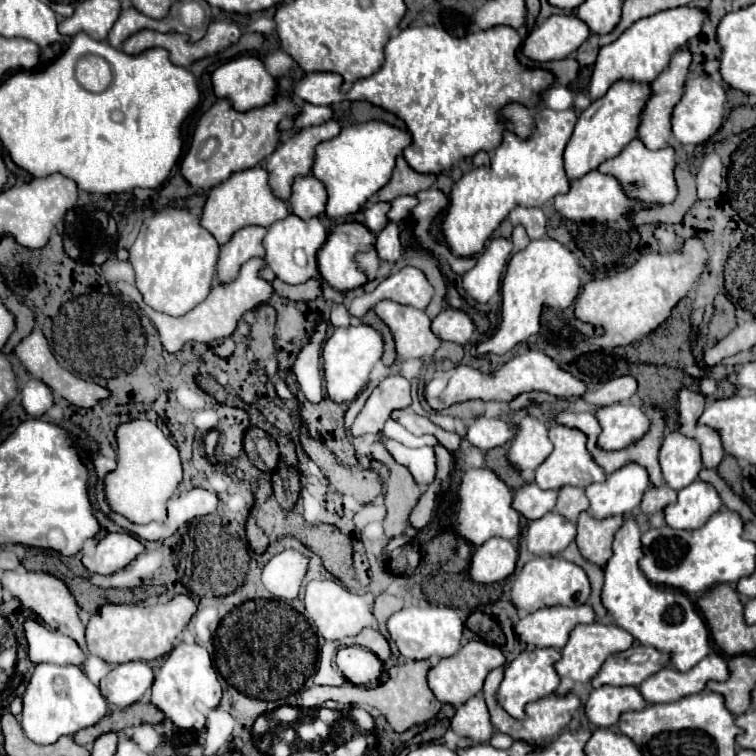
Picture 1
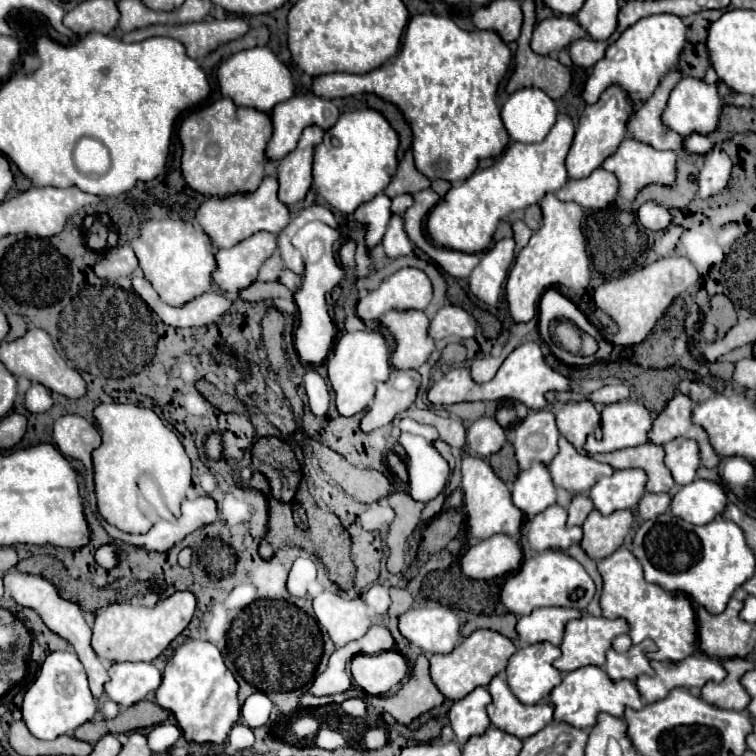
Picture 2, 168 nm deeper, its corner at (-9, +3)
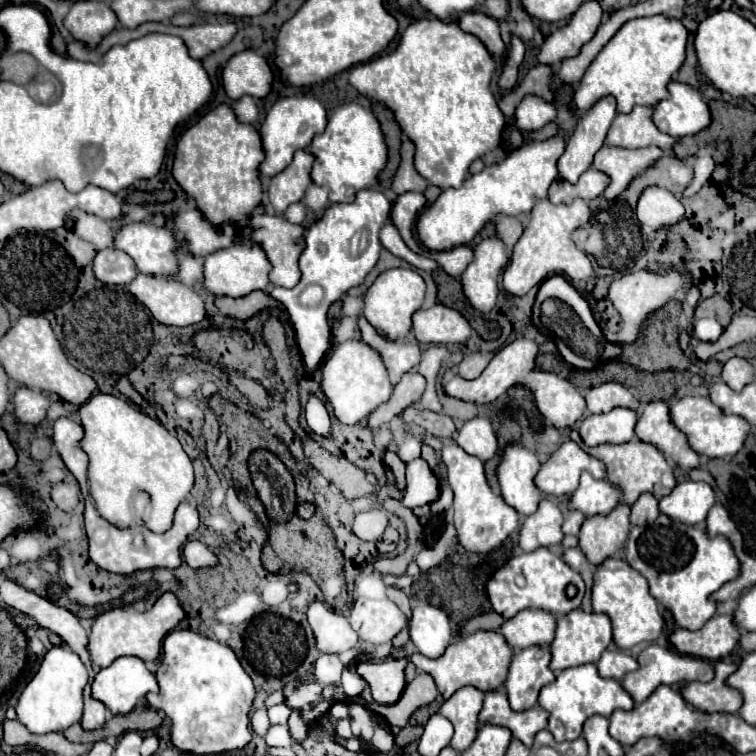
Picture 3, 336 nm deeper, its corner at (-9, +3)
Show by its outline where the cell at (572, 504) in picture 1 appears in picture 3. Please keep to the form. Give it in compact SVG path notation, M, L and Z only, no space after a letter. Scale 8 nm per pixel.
M570 511L570 513L566 515L566 519L564 519L562 531L564 531L564 533L570 533L570 535L578 535L580 525L582 525L584 519L586 519L586 515L584 515L582 511Z

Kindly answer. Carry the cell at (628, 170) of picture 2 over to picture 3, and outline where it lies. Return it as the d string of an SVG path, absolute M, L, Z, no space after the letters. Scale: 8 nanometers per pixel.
M604 145L596 153L592 163L594 169L610 177L610 185L606 187L604 197L608 201L616 199L620 191L624 191L624 187L628 187L628 183L632 183L632 179L640 175L640 171L644 171L644 167L652 167L652 163L660 159L660 155L664 155L664 151L658 147L624 149L624 147Z

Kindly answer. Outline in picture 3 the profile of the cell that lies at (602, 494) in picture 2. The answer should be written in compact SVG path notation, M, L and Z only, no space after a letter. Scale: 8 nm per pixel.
M584 473L580 477L580 487L572 493L568 509L578 509L586 517L608 515L620 503L620 499L620 487L608 483L608 479L592 479L592 475Z

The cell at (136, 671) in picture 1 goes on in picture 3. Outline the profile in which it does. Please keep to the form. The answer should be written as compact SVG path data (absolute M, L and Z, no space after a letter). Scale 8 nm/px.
M136 657L116 659L110 667L100 669L92 683L94 699L100 699L116 715L132 711L150 691L158 691L156 677Z

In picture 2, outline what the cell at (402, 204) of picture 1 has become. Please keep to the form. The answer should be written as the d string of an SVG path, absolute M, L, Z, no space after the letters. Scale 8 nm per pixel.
M398 195L396 199L392 199L392 213L394 215L404 215L404 211L412 205L412 197L410 195Z

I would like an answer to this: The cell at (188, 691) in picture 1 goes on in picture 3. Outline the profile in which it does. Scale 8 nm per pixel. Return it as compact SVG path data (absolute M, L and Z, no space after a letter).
M188 629L172 631L164 639L164 653L162 653L162 663L156 671L156 679L158 679L160 691L148 693L146 699L154 709L164 711L164 715L170 717L172 743L180 751L212 755L212 753L224 753L224 751L236 751L236 749L242 749L246 743L250 743L252 731L250 731L248 711L254 699L254 683L228 645L222 645L218 641L212 641Z

